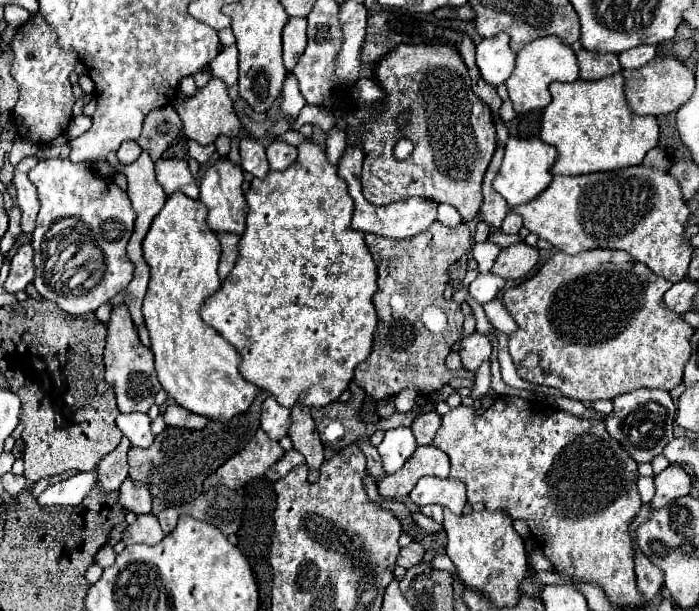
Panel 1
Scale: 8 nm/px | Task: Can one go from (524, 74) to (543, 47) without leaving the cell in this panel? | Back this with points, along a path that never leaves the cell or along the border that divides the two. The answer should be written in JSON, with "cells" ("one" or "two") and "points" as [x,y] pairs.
{"cells":"one","points":[[527,59]]}

